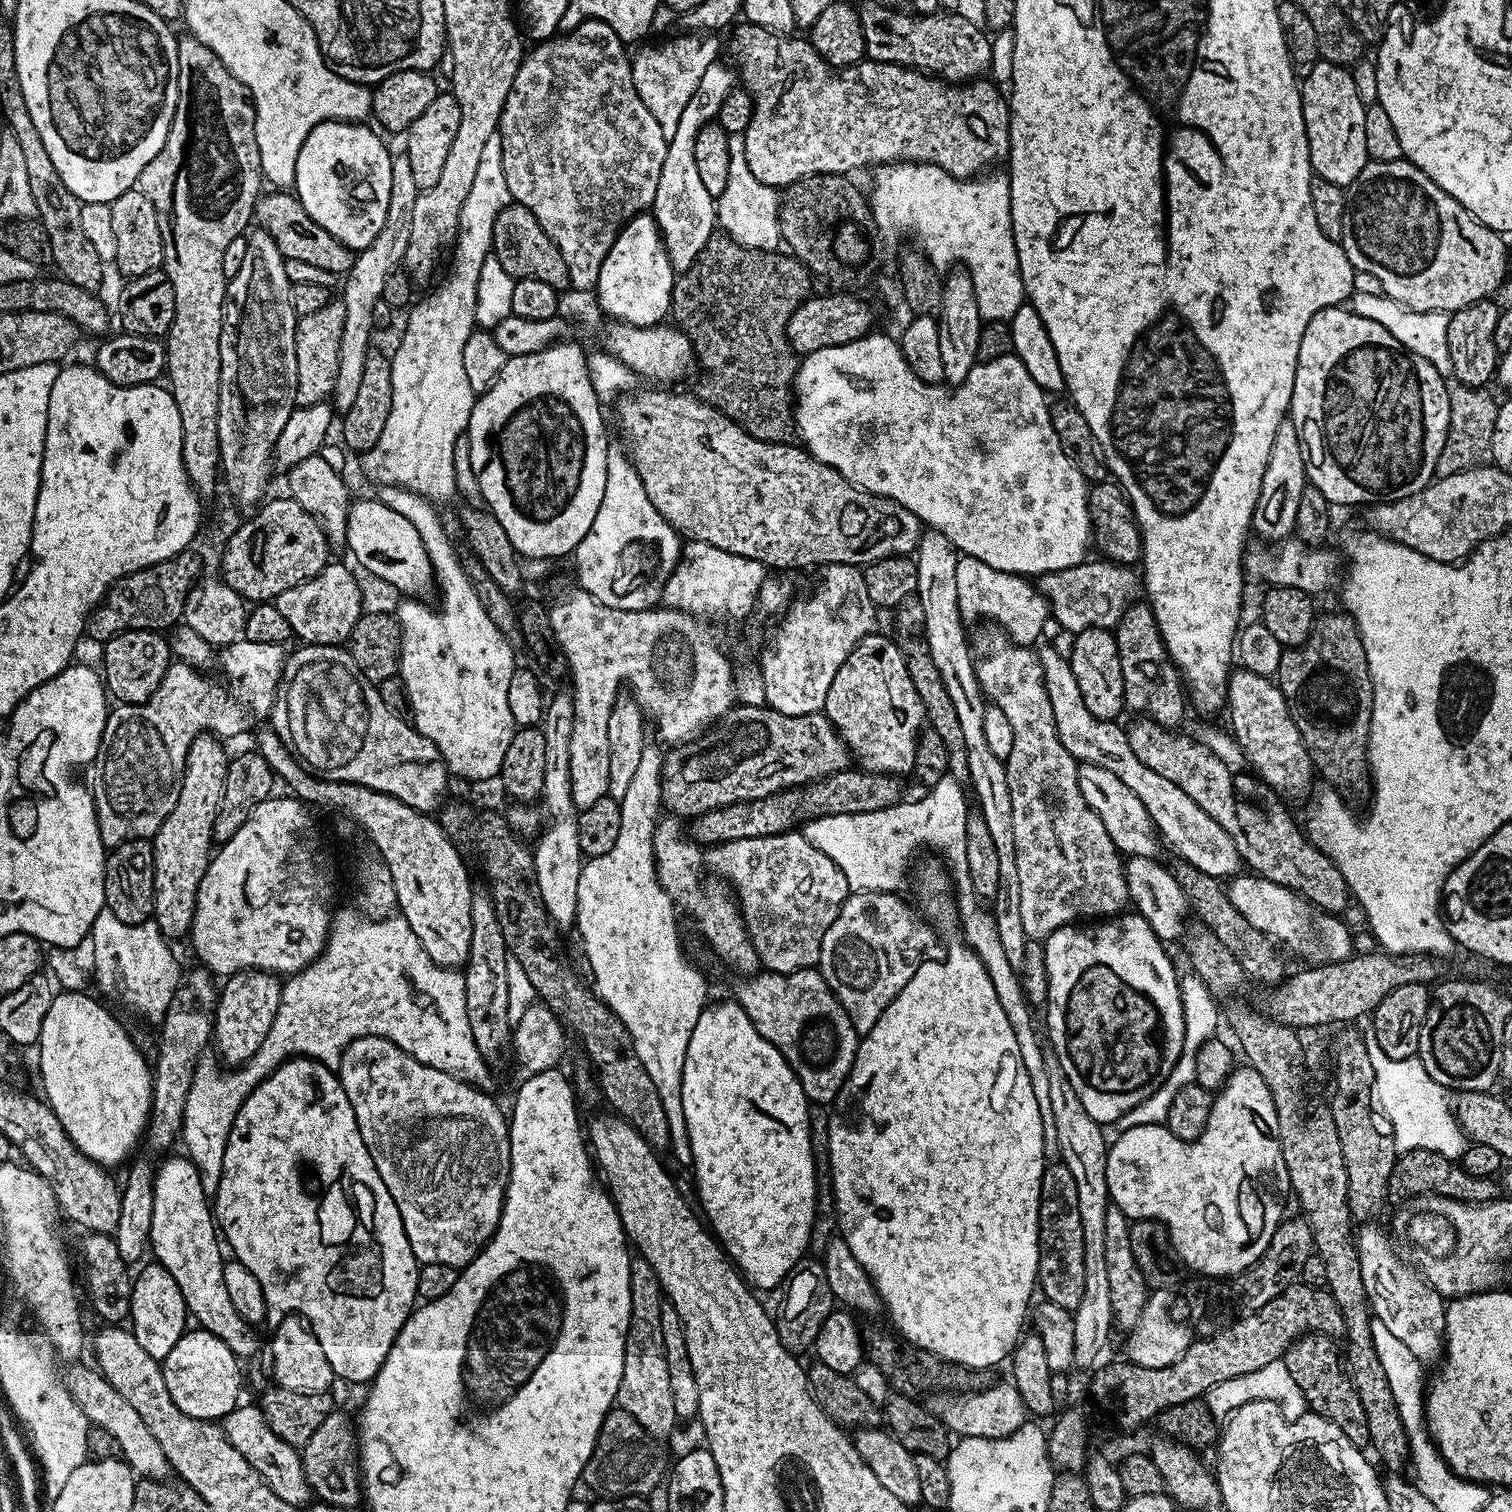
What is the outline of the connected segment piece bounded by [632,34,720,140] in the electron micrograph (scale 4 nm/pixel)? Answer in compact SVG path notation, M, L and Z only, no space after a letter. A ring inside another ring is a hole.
M684 34L676 36L665 44L656 44L653 48L644 48L635 53L632 60L632 81L636 93L646 102L646 110L658 118L662 126L662 134L667 140L674 138L674 130L678 130L678 118L682 118L682 110L686 110L686 102L694 95L702 74L717 63L720 44L712 34Z

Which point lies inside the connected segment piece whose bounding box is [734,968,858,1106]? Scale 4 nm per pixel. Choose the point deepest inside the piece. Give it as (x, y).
(796, 1012)

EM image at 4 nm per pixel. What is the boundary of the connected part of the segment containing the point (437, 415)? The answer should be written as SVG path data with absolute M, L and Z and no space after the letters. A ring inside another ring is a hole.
M499 135L492 136L486 141L486 146L482 149L482 160L478 162L478 170L474 173L474 183L470 186L470 194L466 194L466 202L462 202L462 210L460 211L460 226L456 230L454 237L454 264L448 277L437 288L434 296L428 296L421 304L413 303L408 316L408 325L404 328L404 337L400 340L400 345L396 348L396 353L391 353L392 361L392 405L390 406L390 418L386 418L386 427L382 429L382 438L378 438L378 442L374 442L371 450L363 453L364 472L372 480L377 480L377 485L391 486L394 488L406 488L409 492L416 492L420 496L433 502L441 502L440 500L448 500L451 496L457 495L454 468L454 444L460 435L467 433L468 423L470 422L470 414L472 407L475 406L478 397L470 390L470 381L466 379L466 369L462 366L462 350L466 346L466 338L470 338L470 334L477 327L475 318L475 303L478 301L478 280L482 273L482 264L486 262L488 256L493 255L492 235L494 234L494 218L498 218L498 214L510 203L508 195L508 187L506 186L506 174L502 170L502 142Z

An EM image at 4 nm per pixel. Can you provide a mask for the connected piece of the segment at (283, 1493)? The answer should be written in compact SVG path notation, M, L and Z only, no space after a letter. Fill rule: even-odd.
M241 1403L234 1411L224 1416L222 1427L230 1446L234 1446L234 1450L238 1450L238 1454L242 1454L242 1458L246 1458L246 1462L250 1462L254 1470L258 1470L260 1477L271 1486L274 1494L278 1494L278 1498L282 1498L282 1502L298 1510L313 1503L312 1487L306 1482L297 1445L282 1442L282 1438L278 1438L278 1434L270 1430L264 1413L255 1403Z

